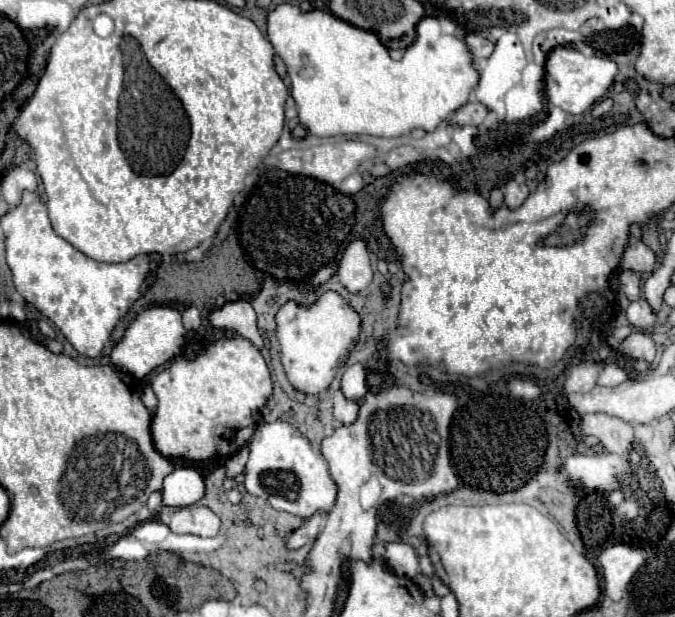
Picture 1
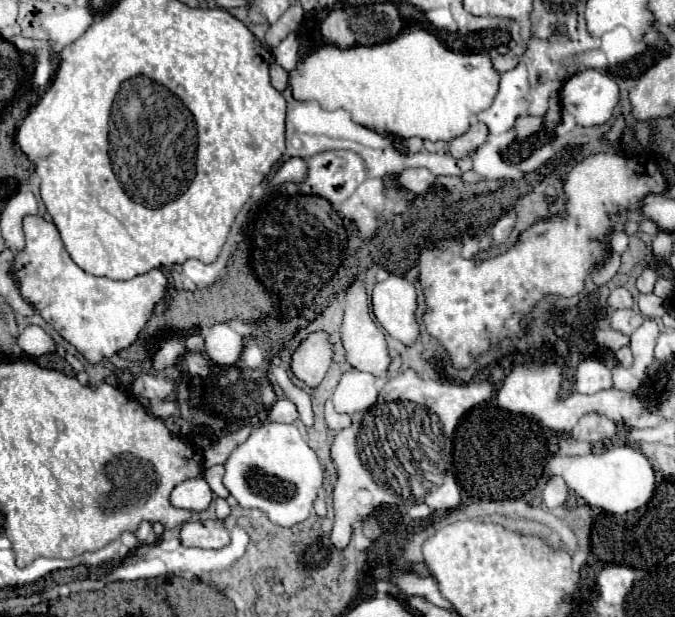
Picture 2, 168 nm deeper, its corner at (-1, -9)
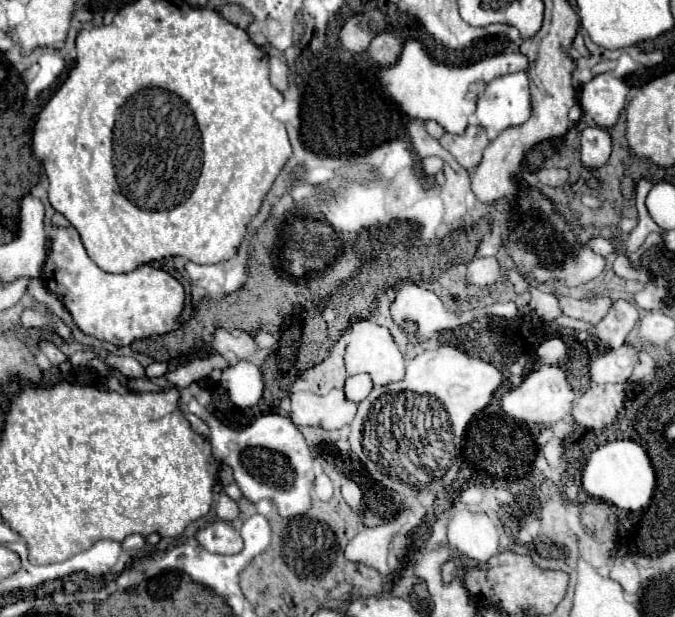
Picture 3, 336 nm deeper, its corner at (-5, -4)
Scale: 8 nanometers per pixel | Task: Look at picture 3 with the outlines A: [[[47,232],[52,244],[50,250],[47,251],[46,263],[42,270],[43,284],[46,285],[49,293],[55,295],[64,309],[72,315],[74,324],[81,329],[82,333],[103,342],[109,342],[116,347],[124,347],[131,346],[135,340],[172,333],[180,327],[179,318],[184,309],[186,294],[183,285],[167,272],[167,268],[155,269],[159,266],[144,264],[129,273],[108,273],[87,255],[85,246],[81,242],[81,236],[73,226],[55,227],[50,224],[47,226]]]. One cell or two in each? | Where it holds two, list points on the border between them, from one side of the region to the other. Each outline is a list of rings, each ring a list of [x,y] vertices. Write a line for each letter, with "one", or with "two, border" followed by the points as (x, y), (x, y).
A: one

